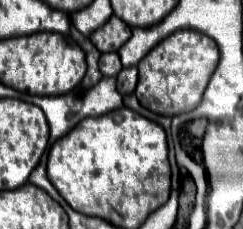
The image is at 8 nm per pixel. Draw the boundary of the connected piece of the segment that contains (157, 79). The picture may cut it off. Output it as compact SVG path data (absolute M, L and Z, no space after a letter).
M176 30L140 60L140 78L134 94L142 106L156 114L176 116L182 112L190 112L202 100L202 94L214 68L218 66L218 60L220 52L212 38L196 30Z

